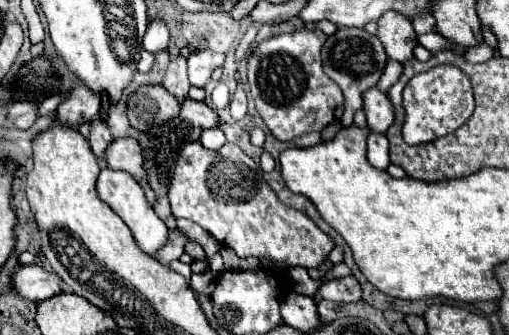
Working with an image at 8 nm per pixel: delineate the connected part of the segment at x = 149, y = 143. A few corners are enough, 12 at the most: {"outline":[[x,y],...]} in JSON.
{"outline":[[184,100],[178,118],[140,132],[156,214],[170,216],[168,182],[186,142],[218,124],[204,102]]}

